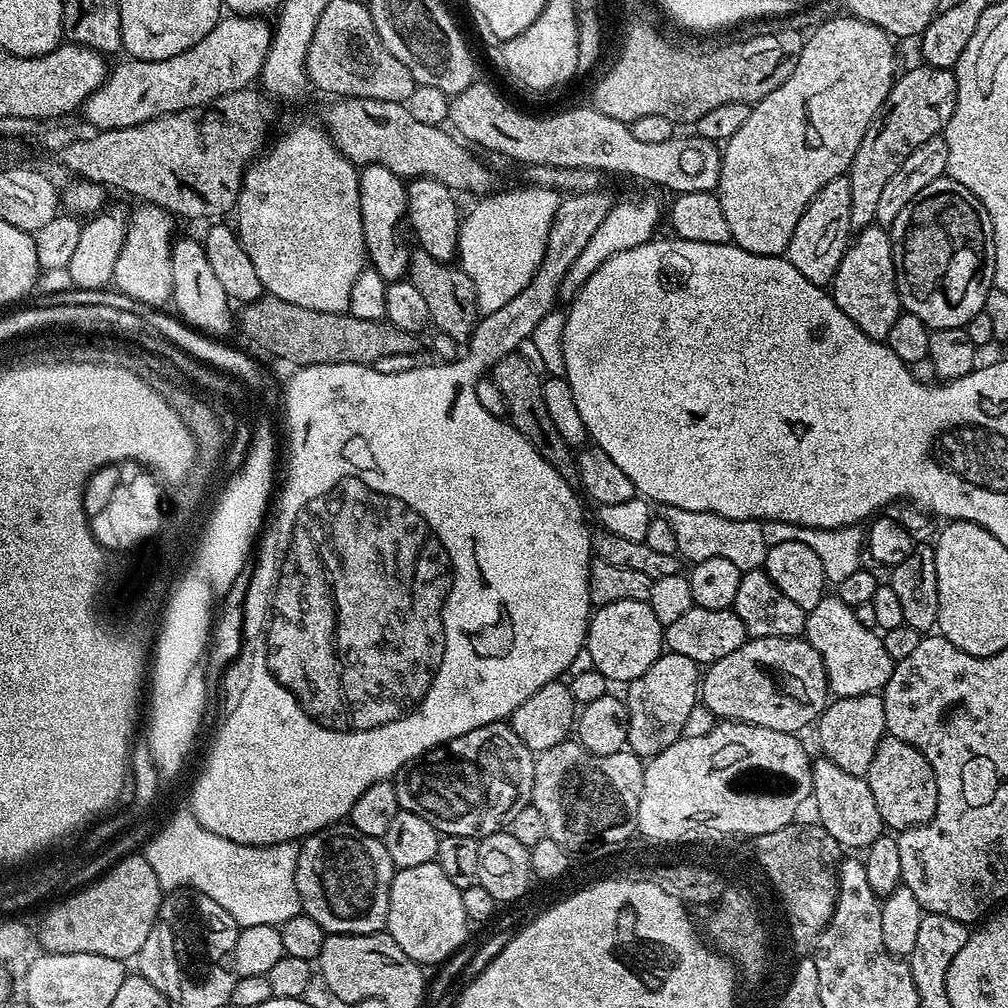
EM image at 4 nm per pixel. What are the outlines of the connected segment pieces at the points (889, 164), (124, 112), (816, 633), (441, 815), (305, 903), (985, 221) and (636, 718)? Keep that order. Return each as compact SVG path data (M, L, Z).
M918 64L918 67L893 81L886 102L863 135L846 173L850 182L850 222L853 231L875 223L883 187L918 146L935 139L944 130L953 116L956 98L956 76L951 69Z
M225 15L190 50L174 54L165 60L125 59L125 64L113 67L102 86L86 98L82 113L96 130L138 126L147 120L178 110L209 104L222 94L249 87L264 70L266 54L272 42L273 25L260 16Z
M825 594L814 610L806 613L803 635L818 650L828 675L828 690L833 697L879 693L888 685L894 667L886 654L884 637L877 629L867 629L858 622L853 609L835 594Z
M497 722L478 726L478 730L470 730L438 748L430 749L426 755L401 768L394 777L394 783L403 811L426 818L426 822L443 835L466 834L479 838L505 831L514 814L531 804L535 765L536 756L526 742L514 734L511 723Z
M337 822L331 828L323 828L321 832L304 837L300 844L296 863L296 885L303 915L314 918L314 922L318 922L318 926L322 926L328 934L353 936L384 932L388 926L393 875L394 865L381 837L362 834L347 822Z
M947 174L939 176L926 190L906 202L902 214L898 214L890 226L890 235L903 311L914 314L914 318L922 318L930 330L967 327L970 318L983 311L986 296L994 286L993 223L982 202L970 190Z
M665 651L646 674L627 685L628 748L632 753L651 758L684 736L686 718L698 703L701 679L701 665L683 654Z

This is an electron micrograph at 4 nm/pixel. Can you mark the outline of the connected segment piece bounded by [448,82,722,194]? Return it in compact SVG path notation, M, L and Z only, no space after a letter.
M473 82L470 86L466 86L466 90L455 93L448 106L448 120L455 135L477 149L489 148L500 156L509 156L510 159L517 160L518 163L524 164L523 166L541 164L567 168L592 168L601 174L625 172L636 180L645 180L648 184L669 188L672 194L716 192L720 187L722 148L721 145L710 142L706 138L695 134L689 136L673 134L666 142L641 142L638 138L634 138L629 125L618 122L618 118L610 118L607 114L598 114L598 110L591 106L568 108L565 112L554 113L553 116L531 116L530 113L507 104L490 85L480 83Z

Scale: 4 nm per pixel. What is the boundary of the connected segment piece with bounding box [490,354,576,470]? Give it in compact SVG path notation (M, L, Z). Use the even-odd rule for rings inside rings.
M513 354L504 357L490 369L490 378L502 393L506 419L514 425L518 434L522 434L522 438L526 438L530 446L534 446L534 450L538 450L538 454L542 454L542 458L550 462L550 466L561 470L575 469L576 456L573 449L568 447L562 434L554 430L554 422L550 422L550 413L546 411L546 402L542 398L542 376L537 372L532 369L530 361L523 360L520 354Z

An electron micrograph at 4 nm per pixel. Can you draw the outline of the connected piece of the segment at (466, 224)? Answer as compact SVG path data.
M523 187L477 199L460 221L458 264L474 282L476 306L484 314L502 310L528 285L542 262L550 222L562 199L561 193L549 188Z

